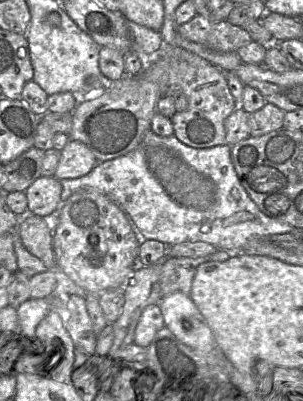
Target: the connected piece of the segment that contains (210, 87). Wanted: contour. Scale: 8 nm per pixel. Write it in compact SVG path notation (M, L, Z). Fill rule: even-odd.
M163 47L171 63L168 80L168 92L180 89L188 100L188 108L177 112L170 118L174 136L183 144L197 148L211 148L225 145L226 131L224 122L237 108L229 90L225 73L218 67L180 47Z

